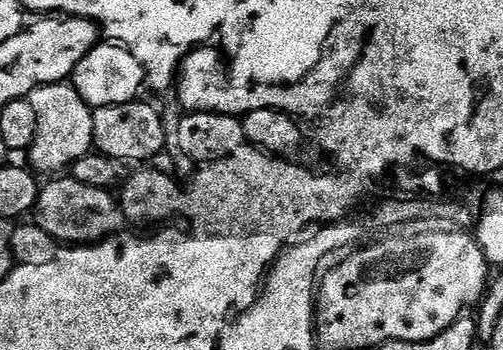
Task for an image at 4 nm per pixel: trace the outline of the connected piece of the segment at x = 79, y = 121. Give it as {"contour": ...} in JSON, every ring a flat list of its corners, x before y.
{"contour":[[57,82,41,86,30,93,28,100,36,112,38,121,35,140,28,151,31,162,29,165,39,175,54,176,59,172,69,171,76,160,80,160,95,149,94,110,81,98,80,92,74,85]]}

